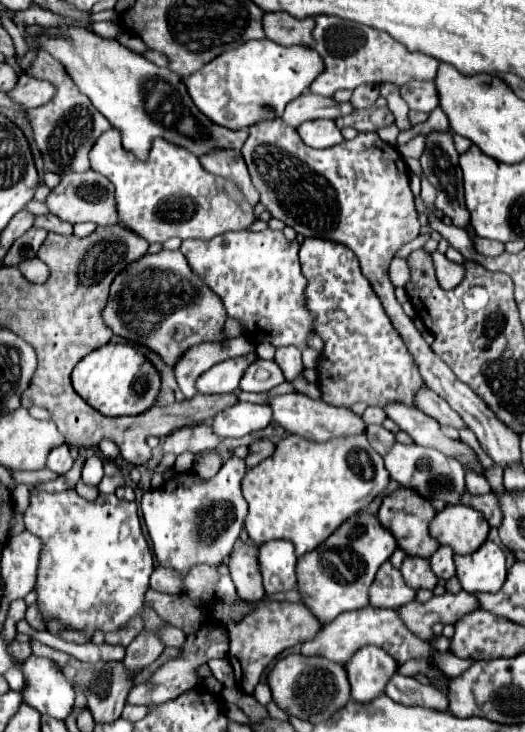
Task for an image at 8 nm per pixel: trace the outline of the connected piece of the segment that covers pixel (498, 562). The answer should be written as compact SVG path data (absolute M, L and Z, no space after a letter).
M486 540L476 552L454 556L456 560L456 576L462 584L462 590L474 592L498 592L506 580L508 566L504 550Z

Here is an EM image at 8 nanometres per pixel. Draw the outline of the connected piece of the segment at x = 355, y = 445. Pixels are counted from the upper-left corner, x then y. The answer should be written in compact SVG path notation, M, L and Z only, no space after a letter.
M364 434L330 438L326 442L310 442L302 436L286 436L276 444L270 458L250 468L242 480L242 492L248 502L248 516L244 528L250 540L258 546L270 540L290 540L296 546L296 556L314 550L322 544L344 520L366 508L388 484L390 476L384 468L384 460L370 446Z

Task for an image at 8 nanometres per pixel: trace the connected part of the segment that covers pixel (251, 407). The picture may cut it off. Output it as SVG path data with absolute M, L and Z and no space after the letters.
M238 402L214 416L212 430L222 438L242 438L250 432L266 428L268 424L270 424L270 408L266 408L266 404Z

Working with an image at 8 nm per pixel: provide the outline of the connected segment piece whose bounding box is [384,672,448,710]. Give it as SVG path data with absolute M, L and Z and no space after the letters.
M398 672L392 674L390 682L386 684L384 694L388 694L394 702L404 706L424 706L434 710L448 710L448 698L442 696L434 686L424 686L410 676L402 676Z

